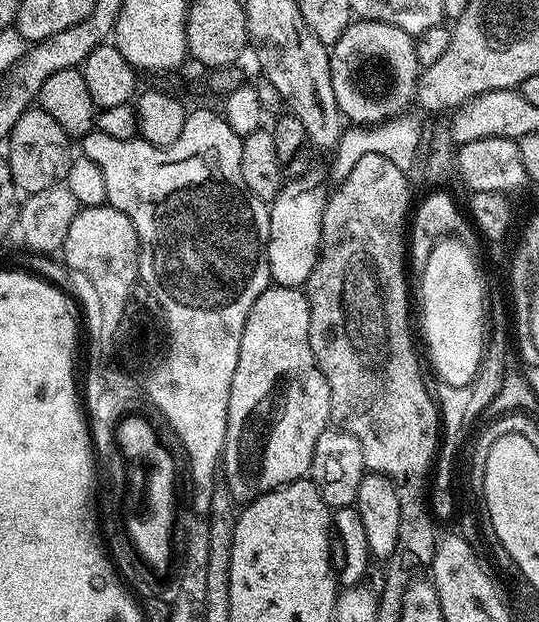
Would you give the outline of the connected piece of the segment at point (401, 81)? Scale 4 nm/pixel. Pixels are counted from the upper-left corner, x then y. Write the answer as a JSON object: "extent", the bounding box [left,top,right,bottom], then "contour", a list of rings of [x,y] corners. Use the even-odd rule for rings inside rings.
{"extent":[329,20,421,125],"contour":[[[376,20],[352,21],[329,54],[333,97],[337,97],[344,120],[355,125],[383,123],[412,106],[421,68],[409,32]]]}

